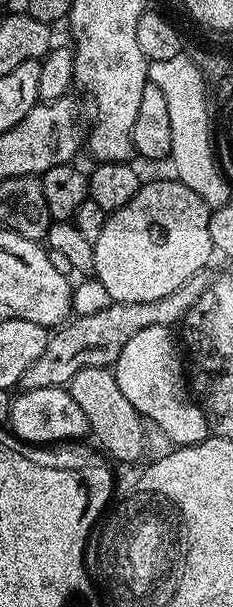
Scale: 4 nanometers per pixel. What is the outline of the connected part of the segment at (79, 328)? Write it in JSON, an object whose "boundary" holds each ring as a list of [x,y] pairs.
{"boundary":[[[205,271],[192,274],[192,278],[188,278],[188,282],[180,286],[180,290],[172,290],[172,294],[164,298],[156,298],[156,302],[124,302],[123,304],[112,302],[97,314],[74,316],[51,335],[48,346],[44,346],[44,352],[40,354],[40,358],[36,358],[36,362],[32,362],[28,370],[24,370],[17,387],[24,392],[41,388],[60,388],[69,385],[70,379],[80,374],[80,370],[110,368],[118,361],[120,350],[124,350],[132,334],[148,326],[170,328],[177,325],[205,290],[208,283],[206,275]]]}

